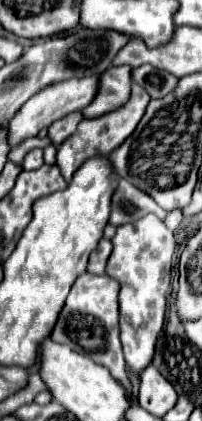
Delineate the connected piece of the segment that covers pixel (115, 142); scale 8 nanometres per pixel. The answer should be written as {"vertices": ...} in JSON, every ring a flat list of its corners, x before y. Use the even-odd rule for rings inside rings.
{"vertices":[[136,84,136,86,132,86,130,102,128,102,126,106,122,106,120,110,114,110,114,112,110,112,110,114,104,114,104,116,92,118,92,120,84,118,84,120,78,124,78,130,76,130,70,138,66,138,66,140,58,146,58,152,56,152,56,166,60,168,64,180,70,182,72,174,74,174,88,158,92,158,92,156,96,156,96,154,102,154,102,156,104,156,104,154,112,152,114,148,118,148,118,146,134,132,136,124,140,122,140,118,142,118,144,112,146,112,148,102,150,102,150,96,146,94,146,90,144,90,140,84]]}

